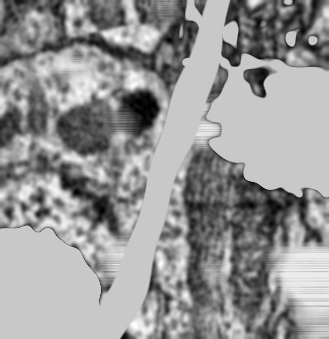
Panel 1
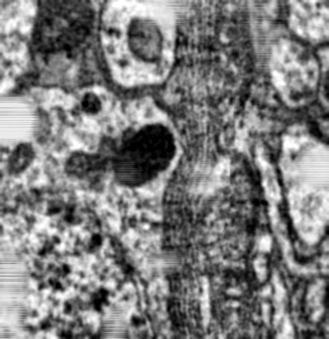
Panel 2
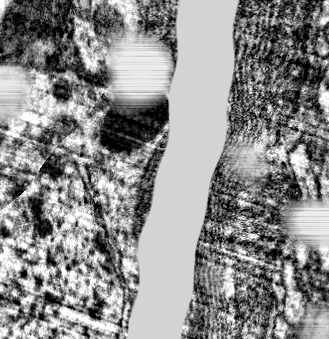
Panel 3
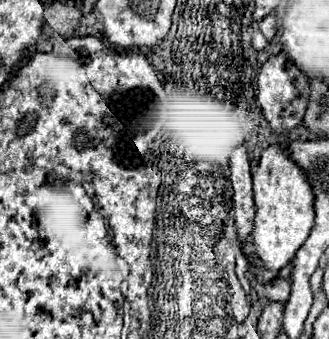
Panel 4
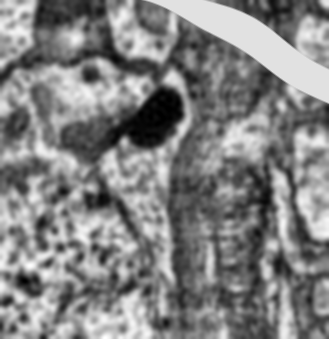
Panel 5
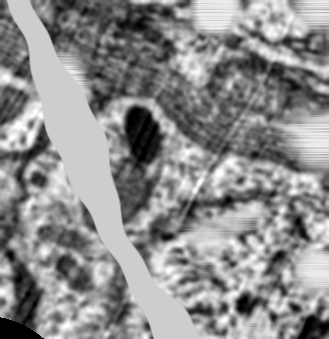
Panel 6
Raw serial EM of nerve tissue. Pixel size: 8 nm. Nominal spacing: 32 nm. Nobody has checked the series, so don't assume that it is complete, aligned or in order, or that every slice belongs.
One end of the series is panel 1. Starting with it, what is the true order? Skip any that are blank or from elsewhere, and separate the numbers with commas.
1, 6, 5, 2, 4, 3

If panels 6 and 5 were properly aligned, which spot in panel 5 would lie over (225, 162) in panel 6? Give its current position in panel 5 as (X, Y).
(164, 215)

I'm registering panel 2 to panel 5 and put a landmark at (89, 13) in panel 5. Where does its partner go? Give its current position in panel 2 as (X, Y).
(85, 43)

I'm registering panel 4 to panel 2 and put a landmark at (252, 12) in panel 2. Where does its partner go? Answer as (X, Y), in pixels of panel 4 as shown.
(249, 26)

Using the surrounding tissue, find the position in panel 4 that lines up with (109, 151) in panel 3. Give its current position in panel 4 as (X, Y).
(119, 171)

